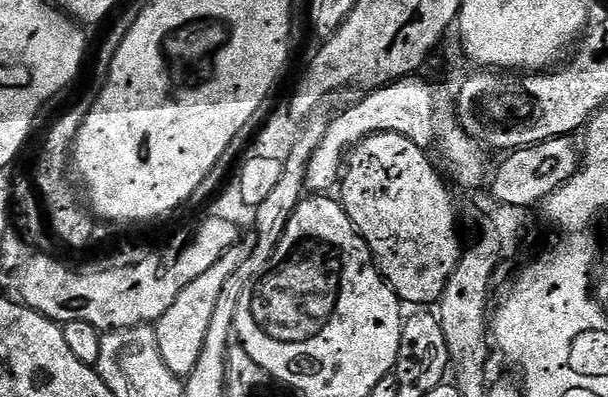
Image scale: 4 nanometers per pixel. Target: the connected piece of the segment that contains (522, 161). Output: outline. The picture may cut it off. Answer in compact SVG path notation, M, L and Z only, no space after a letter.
M560 136L559 138L551 138L547 142L539 142L532 144L526 148L515 148L508 153L509 156L497 168L497 173L492 173L491 184L493 180L493 192L491 196L498 204L506 204L507 206L521 206L530 210L536 209L535 206L544 205L549 199L551 193L559 190L559 186L563 186L571 179L579 170L579 148L573 145L575 142L573 136Z

